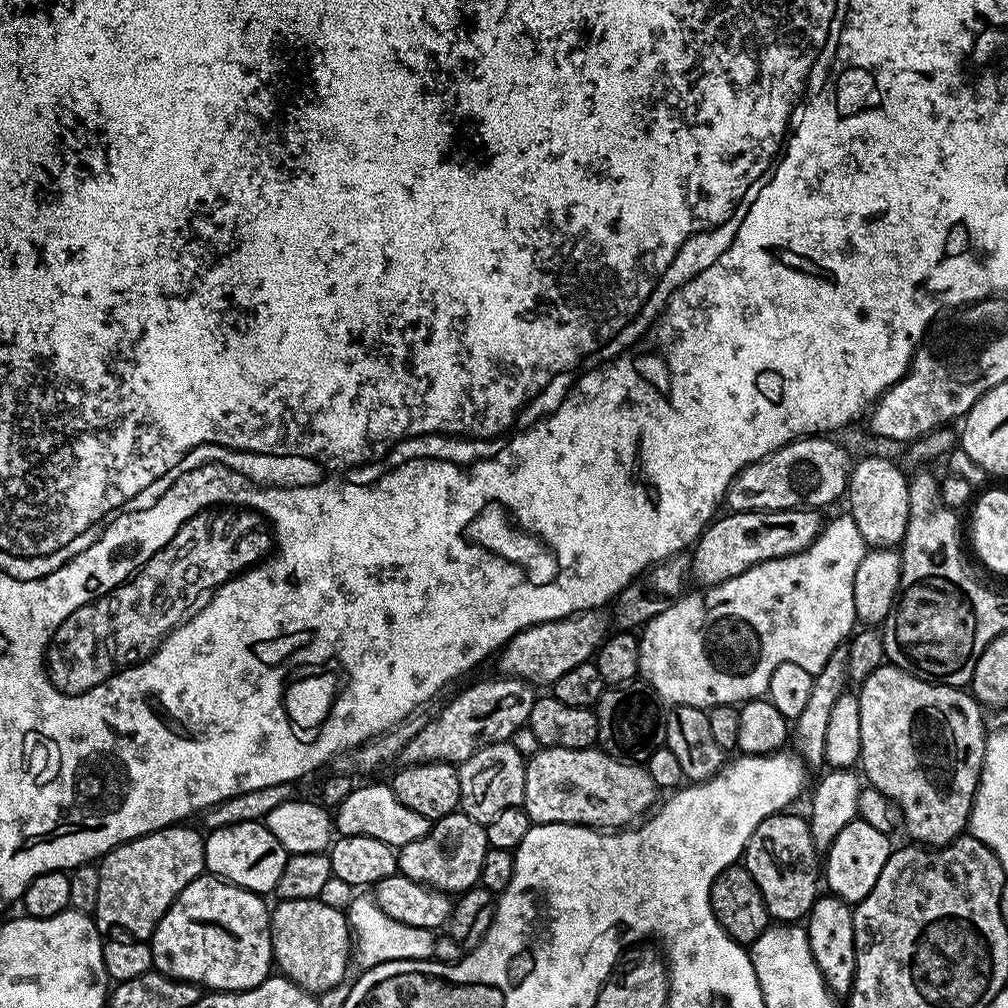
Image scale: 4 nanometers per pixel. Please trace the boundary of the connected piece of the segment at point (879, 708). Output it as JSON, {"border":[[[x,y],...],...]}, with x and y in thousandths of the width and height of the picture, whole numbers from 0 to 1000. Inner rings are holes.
{"border":[[[880,657],[852,680],[851,689],[855,708],[855,740],[851,758],[856,773],[887,795],[893,804],[896,824],[901,824],[910,838],[936,841],[957,828],[972,779],[978,733],[977,707],[968,697],[967,690],[956,683],[924,679]]]}

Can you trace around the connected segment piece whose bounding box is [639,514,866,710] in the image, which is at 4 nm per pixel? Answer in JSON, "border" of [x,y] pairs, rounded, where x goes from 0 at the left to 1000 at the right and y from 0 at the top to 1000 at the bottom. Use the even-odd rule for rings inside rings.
{"border":[[[844,510],[836,511],[827,513],[822,520],[820,517],[816,521],[813,531],[800,547],[787,552],[777,552],[771,556],[756,558],[752,562],[740,565],[740,569],[732,569],[732,573],[724,573],[715,579],[699,582],[697,586],[694,586],[698,588],[684,586],[675,594],[670,595],[665,601],[665,605],[657,605],[657,609],[653,609],[645,618],[639,620],[634,628],[635,671],[641,673],[642,678],[646,679],[647,684],[655,689],[656,695],[662,696],[664,699],[680,698],[699,704],[710,698],[733,700],[739,694],[748,694],[761,688],[764,681],[764,669],[768,669],[768,665],[772,665],[772,661],[776,661],[776,657],[788,657],[792,661],[796,661],[796,665],[807,669],[813,667],[815,661],[819,661],[823,649],[827,649],[827,645],[834,642],[846,630],[851,619],[847,605],[847,568],[851,566],[851,558],[855,558],[859,541],[855,530],[851,530],[851,522]]]}

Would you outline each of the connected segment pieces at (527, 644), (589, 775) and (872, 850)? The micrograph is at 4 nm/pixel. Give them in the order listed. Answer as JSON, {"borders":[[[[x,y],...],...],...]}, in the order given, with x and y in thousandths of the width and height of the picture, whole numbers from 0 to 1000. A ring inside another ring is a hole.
{"borders":[[[[595,605],[572,607],[560,615],[547,615],[520,623],[491,652],[493,668],[496,671],[509,671],[529,681],[547,681],[558,673],[558,669],[562,669],[562,665],[569,665],[569,661],[577,661],[577,657],[590,652],[605,627],[605,615],[599,609]]],[[[591,740],[537,742],[522,755],[518,800],[529,817],[577,817],[592,823],[618,823],[652,797],[653,783],[642,761],[611,754]]],[[[852,812],[843,814],[835,827],[831,827],[831,831],[827,831],[827,835],[821,840],[815,857],[820,884],[846,899],[852,897],[855,891],[859,891],[859,887],[863,887],[863,883],[867,883],[871,867],[875,867],[875,859],[879,859],[879,851],[883,851],[887,837],[881,833],[884,833],[882,826],[867,823],[867,819],[859,814]]]]}

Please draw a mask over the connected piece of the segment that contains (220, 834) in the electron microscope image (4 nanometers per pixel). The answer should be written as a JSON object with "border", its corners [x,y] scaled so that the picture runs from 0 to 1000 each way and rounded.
{"border":[[[256,813],[212,821],[202,829],[203,862],[227,877],[255,887],[273,886],[276,871],[280,871],[280,859],[284,859],[287,848],[280,835],[268,827],[265,816]]]}

